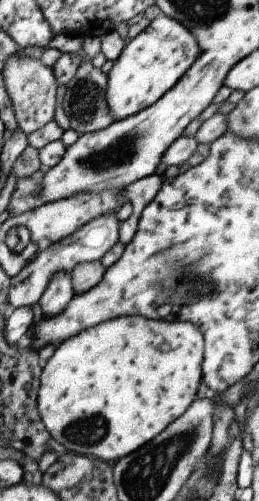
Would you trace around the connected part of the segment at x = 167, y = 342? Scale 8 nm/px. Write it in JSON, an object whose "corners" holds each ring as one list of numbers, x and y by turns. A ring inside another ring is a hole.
{"corners":[[121,316,84,329,55,345,40,371,35,396,40,420,50,437,67,452,112,464,152,440,189,407,202,380,203,350,202,333,189,322]]}

